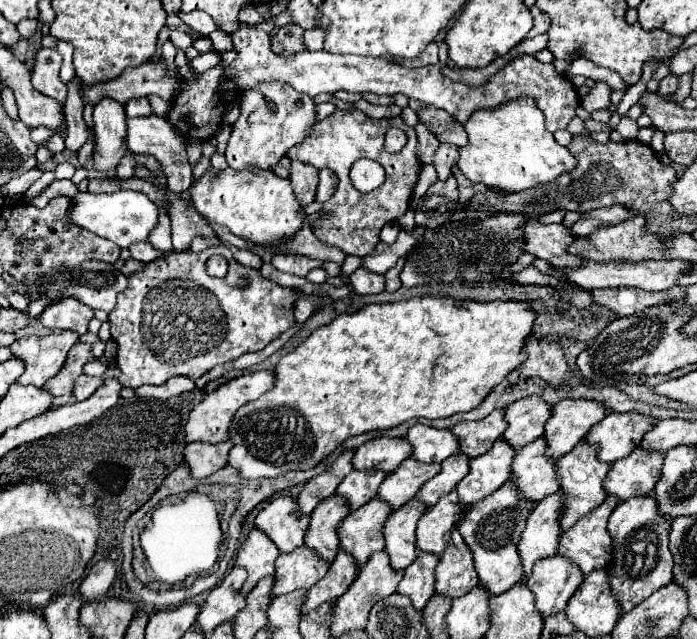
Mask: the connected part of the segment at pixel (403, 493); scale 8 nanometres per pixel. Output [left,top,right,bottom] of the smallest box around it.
[377,458,439,510]

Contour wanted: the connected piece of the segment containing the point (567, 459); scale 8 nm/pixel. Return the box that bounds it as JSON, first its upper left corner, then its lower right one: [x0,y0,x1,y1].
[557,440,609,530]

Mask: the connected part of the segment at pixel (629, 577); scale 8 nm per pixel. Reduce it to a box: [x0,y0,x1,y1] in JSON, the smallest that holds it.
[609,496,673,612]

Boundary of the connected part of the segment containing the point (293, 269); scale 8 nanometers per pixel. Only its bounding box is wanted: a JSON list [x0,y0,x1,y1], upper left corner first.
[271,254,323,278]

